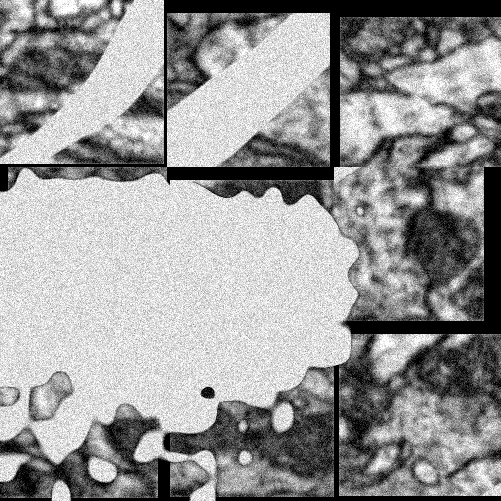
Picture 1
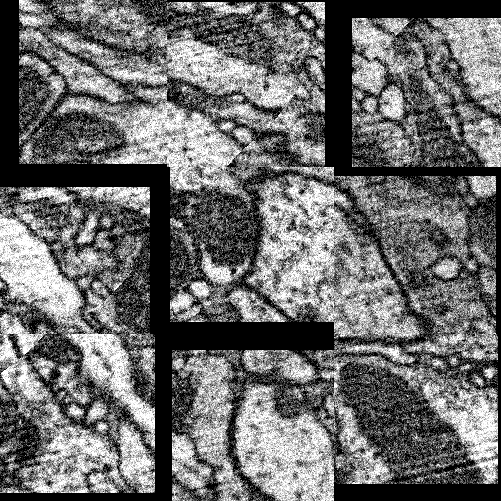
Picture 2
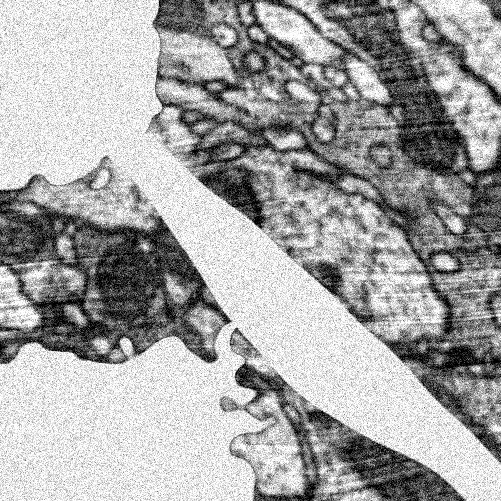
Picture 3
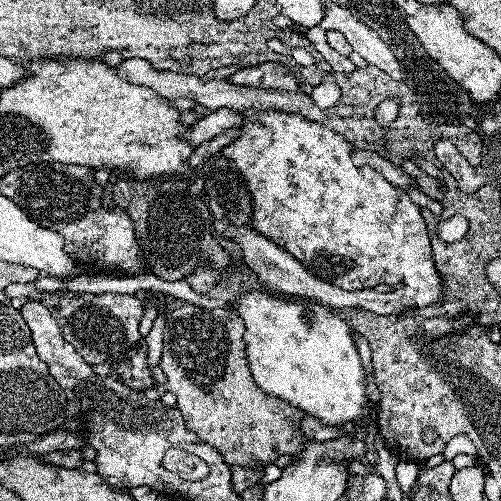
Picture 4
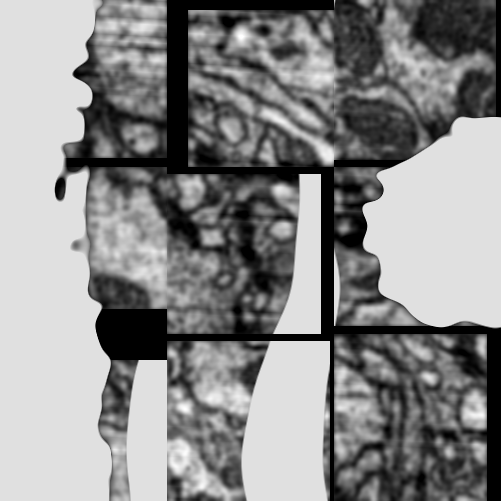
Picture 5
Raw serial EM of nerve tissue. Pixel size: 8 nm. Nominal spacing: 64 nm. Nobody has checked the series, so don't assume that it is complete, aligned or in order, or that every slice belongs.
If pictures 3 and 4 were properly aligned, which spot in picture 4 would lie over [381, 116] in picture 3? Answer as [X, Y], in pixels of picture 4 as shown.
[383, 79]

